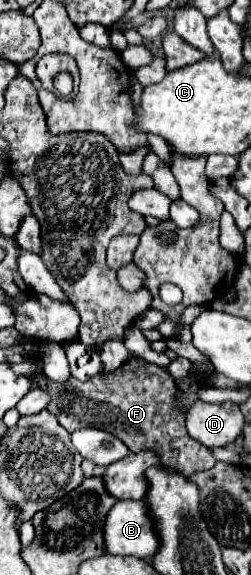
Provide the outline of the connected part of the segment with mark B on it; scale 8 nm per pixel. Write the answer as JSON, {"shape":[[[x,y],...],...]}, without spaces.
{"shape":[[[119,500],[105,520],[105,550],[113,556],[153,558],[159,538],[147,514],[145,500]]]}

